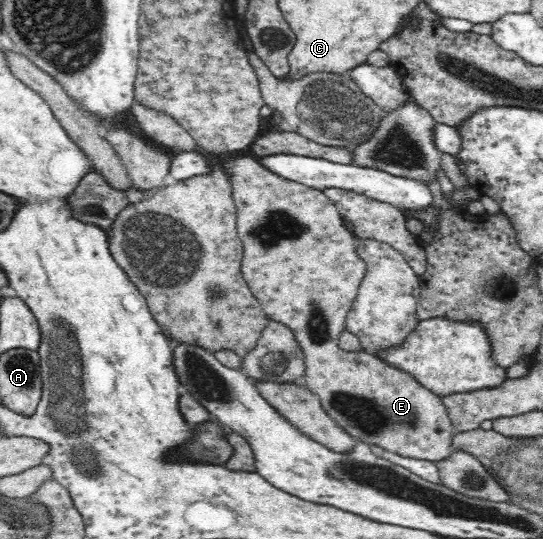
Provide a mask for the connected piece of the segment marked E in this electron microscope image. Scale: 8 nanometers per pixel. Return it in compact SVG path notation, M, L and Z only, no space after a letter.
M250 156L236 157L223 165L231 183L237 232L243 243L242 273L252 293L260 299L263 312L270 320L288 327L302 348L305 357L303 382L318 396L326 414L351 437L368 445L378 445L389 453L434 463L446 459L453 451L452 439L456 432L442 398L376 355L362 349L344 351L338 346L340 334L346 330L346 315L366 273L366 262L358 256L358 237L346 230L342 214L332 200L324 191L310 189L272 173Z

